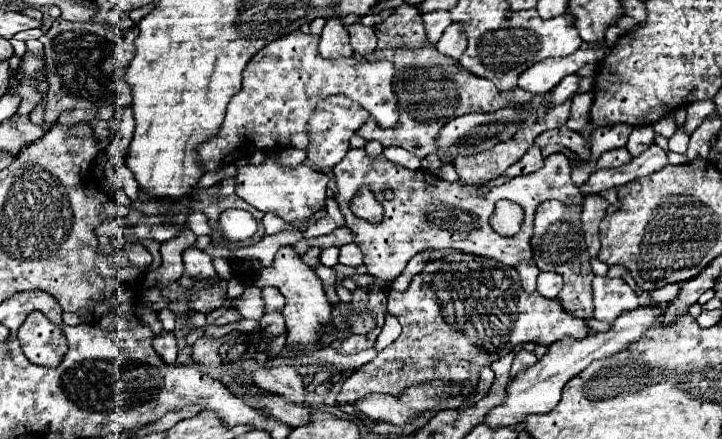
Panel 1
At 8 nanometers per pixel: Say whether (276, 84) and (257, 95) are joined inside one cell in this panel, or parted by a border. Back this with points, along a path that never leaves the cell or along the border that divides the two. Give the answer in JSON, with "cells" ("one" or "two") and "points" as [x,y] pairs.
{"cells":"one","points":[[263,86]]}

